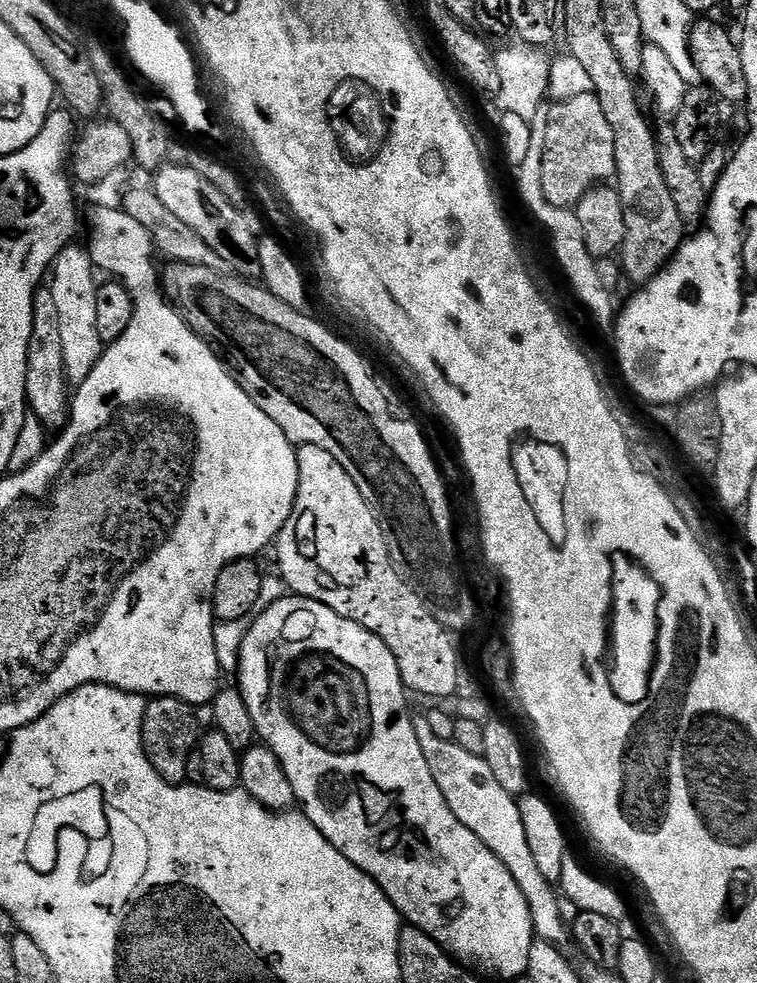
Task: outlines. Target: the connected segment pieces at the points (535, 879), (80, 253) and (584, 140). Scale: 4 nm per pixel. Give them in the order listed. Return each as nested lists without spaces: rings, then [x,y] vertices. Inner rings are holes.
[[[417,715],[415,721],[418,746],[422,746],[422,754],[426,754],[430,774],[434,774],[434,782],[438,782],[442,798],[446,798],[446,806],[450,806],[450,810],[454,810],[454,818],[458,818],[458,822],[462,822],[466,830],[474,830],[474,834],[482,838],[484,845],[494,854],[498,854],[510,874],[514,874],[514,880],[526,894],[537,937],[557,946],[563,945],[563,940],[569,939],[570,932],[566,924],[564,928],[564,920],[560,917],[561,897],[554,885],[542,876],[534,862],[533,851],[530,850],[526,829],[522,824],[522,814],[519,813],[517,797],[502,790],[498,778],[494,778],[494,770],[490,770],[483,756],[470,754],[470,750],[462,750],[462,746],[451,740],[438,738],[438,734],[430,730],[427,715]]]
[[[69,246],[63,248],[58,254],[58,258],[53,262],[50,269],[50,287],[54,294],[54,302],[58,306],[58,330],[62,330],[62,348],[64,350],[64,369],[68,372],[69,381],[78,386],[94,370],[94,366],[100,360],[100,354],[104,351],[106,345],[98,334],[98,298],[96,290],[98,287],[98,269],[92,262],[92,256],[87,247]]]
[[[595,91],[590,94],[578,94],[578,98],[559,101],[556,109],[548,116],[548,125],[544,128],[544,157],[542,158],[542,186],[546,198],[559,208],[575,209],[580,200],[591,188],[611,181],[616,175],[616,154],[614,150],[614,129],[610,126],[610,118],[606,118],[602,110],[602,102],[598,102]]]

